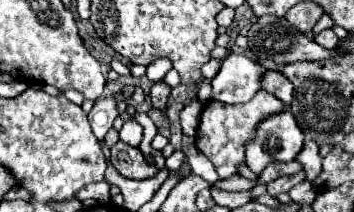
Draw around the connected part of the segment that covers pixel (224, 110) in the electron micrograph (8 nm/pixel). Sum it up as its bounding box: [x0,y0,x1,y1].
[195,90,285,178]

